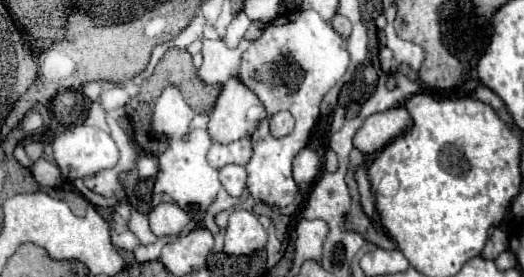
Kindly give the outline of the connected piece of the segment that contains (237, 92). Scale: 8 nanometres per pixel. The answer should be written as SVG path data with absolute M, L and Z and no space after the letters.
M229 78L217 98L209 118L209 134L219 144L235 142L255 132L257 124L267 118L265 106L241 78Z

